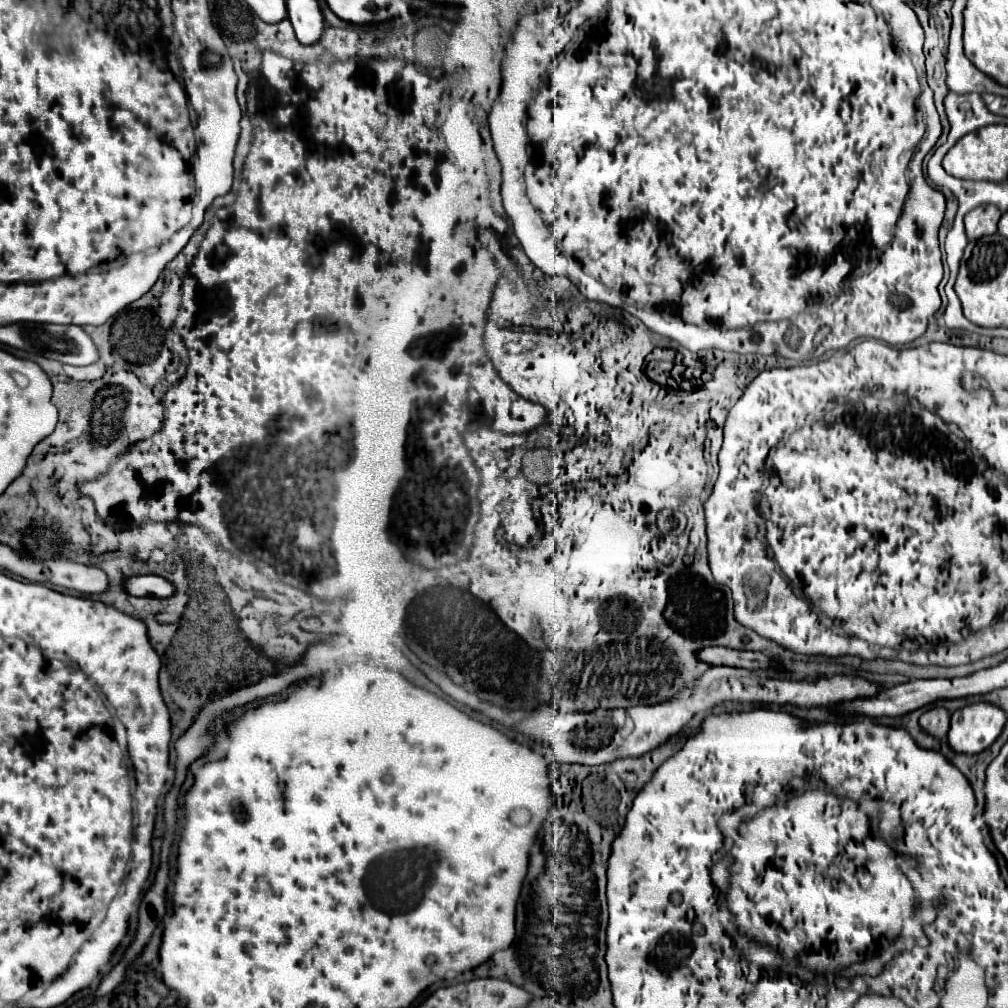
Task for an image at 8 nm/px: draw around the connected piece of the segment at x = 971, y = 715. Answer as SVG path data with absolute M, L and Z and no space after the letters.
M978 702L956 710L950 718L948 746L958 754L978 754L986 750L1006 724L1004 710Z

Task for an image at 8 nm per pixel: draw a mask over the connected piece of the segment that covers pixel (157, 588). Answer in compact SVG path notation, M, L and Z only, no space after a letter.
M132 576L124 580L124 588L132 596L158 596L158 598L168 598L174 594L174 586L160 578L160 576Z

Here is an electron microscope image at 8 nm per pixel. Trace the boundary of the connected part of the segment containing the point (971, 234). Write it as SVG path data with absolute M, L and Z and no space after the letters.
M980 206L966 214L966 236L970 240L988 236L996 232L996 226L1000 222L1002 212L996 210L996 206Z

